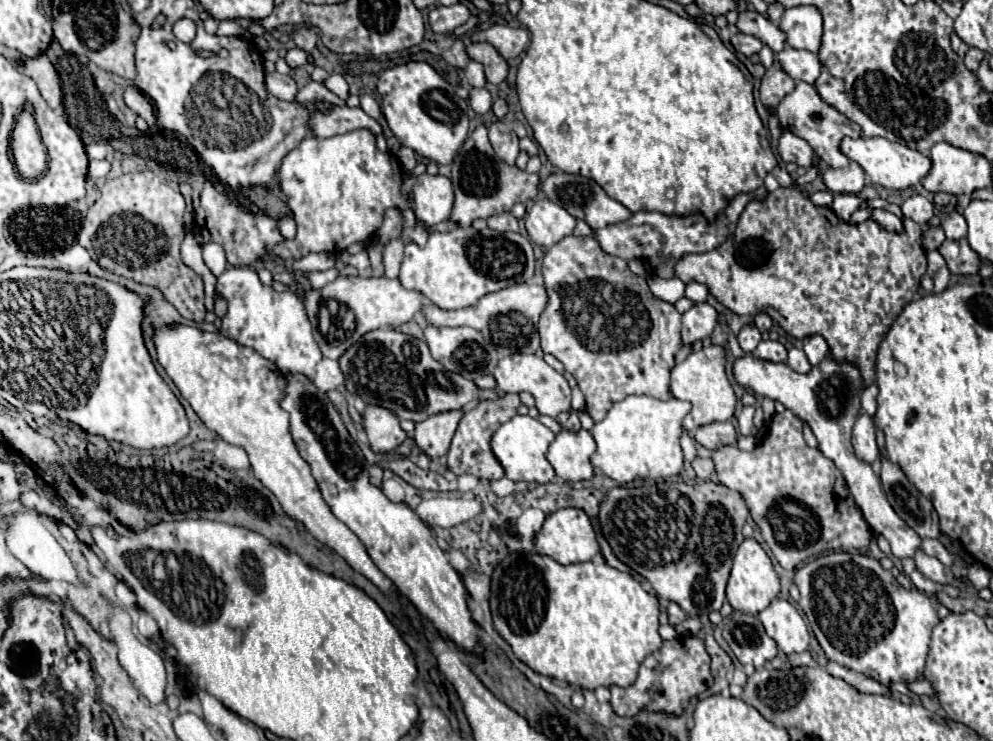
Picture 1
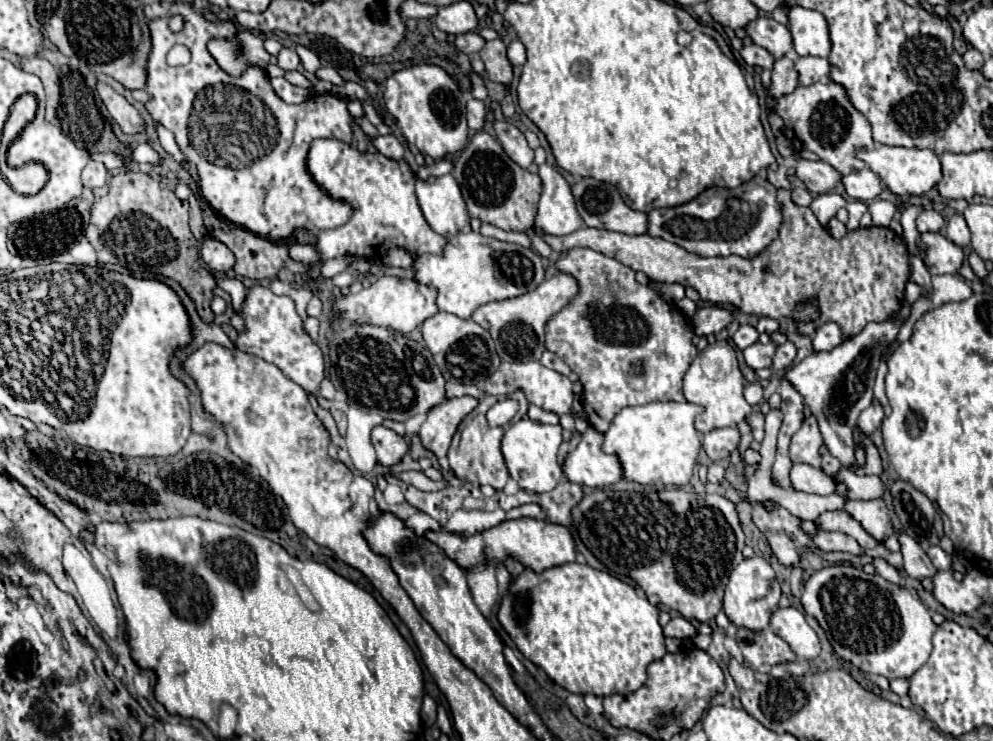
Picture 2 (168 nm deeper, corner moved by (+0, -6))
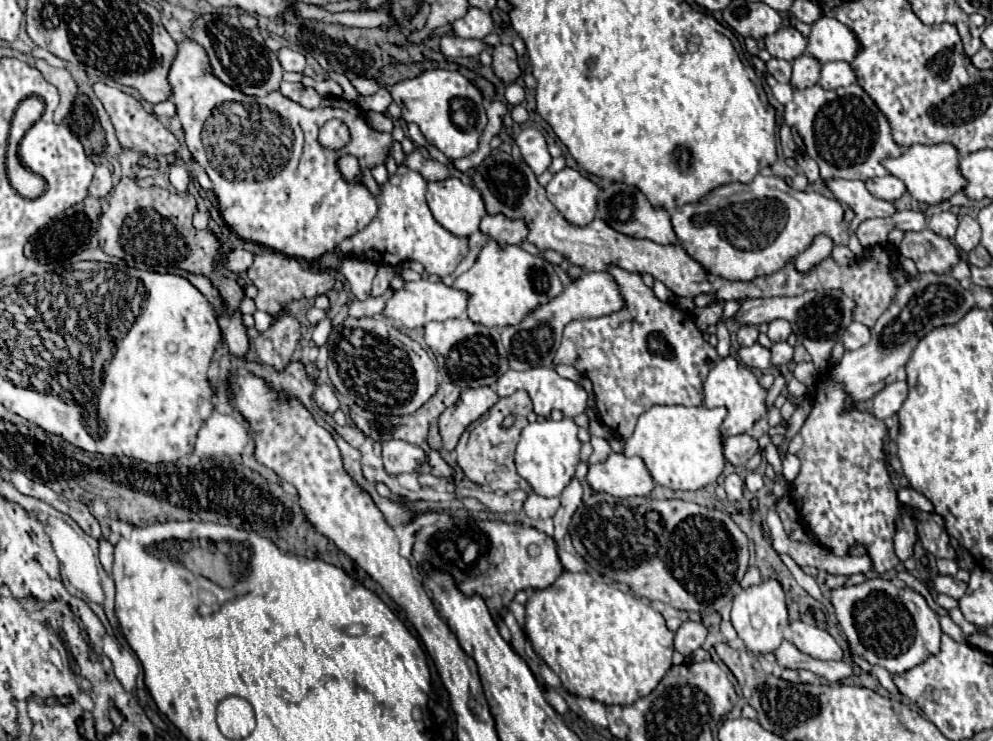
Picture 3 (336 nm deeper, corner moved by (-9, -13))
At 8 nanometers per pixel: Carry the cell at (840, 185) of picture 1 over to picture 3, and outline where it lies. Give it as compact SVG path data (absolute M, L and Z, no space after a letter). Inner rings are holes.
M893 175L867 179L865 187L867 187L867 191L871 191L871 195L875 195L877 199L889 201L889 203L899 199L905 193L905 185L897 177L893 177Z

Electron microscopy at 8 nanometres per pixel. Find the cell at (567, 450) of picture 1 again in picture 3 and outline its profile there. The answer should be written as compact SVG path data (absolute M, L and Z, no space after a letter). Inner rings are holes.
M611 451L603 463L589 465L587 483L593 491L603 491L615 497L645 497L655 487L639 457L625 457L615 451Z

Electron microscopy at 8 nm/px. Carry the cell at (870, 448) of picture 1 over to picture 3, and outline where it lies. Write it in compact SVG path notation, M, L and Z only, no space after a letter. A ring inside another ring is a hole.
M899 381L899 383L891 383L887 385L881 393L875 395L873 399L873 415L881 421L893 417L899 407L903 405L903 401L907 399L907 383Z

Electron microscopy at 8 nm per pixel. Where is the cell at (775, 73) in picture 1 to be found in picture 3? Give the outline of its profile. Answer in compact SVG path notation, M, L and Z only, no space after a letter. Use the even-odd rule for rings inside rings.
M801 55L793 61L793 77L791 77L791 87L795 89L807 89L817 85L819 81L819 61L809 57L809 55Z

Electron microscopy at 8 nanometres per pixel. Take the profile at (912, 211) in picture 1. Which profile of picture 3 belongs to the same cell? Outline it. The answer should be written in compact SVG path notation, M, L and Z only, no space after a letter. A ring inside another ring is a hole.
M949 211L937 213L937 215L933 215L933 217L927 221L927 229L935 231L935 235L943 235L943 237L947 237L947 239L953 239L953 237L955 237L957 225L959 225L957 215L953 215L953 213L949 213Z

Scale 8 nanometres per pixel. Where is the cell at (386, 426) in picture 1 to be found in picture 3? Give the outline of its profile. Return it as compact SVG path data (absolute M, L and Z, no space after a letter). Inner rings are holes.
M399 439L383 443L383 463L389 475L399 473L413 473L425 461L425 453L421 447L403 443Z

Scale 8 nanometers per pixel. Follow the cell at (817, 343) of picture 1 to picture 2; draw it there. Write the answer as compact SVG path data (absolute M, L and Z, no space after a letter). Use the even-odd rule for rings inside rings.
M826 322L816 330L816 338L814 338L814 350L832 350L838 344L844 342L844 334L840 330L840 326L836 322Z

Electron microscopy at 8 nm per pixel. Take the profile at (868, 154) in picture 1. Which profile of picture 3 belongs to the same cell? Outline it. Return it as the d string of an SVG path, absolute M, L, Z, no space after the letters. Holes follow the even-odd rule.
M939 143L939 145L913 145L909 149L905 149L899 157L885 159L883 161L883 167L891 175L895 175L897 179L901 179L905 183L905 187L911 193L913 199L917 199L919 203L937 205L937 203L949 201L967 183L963 179L963 175L959 173L959 169L957 169L957 161L959 161L959 153L949 143Z

